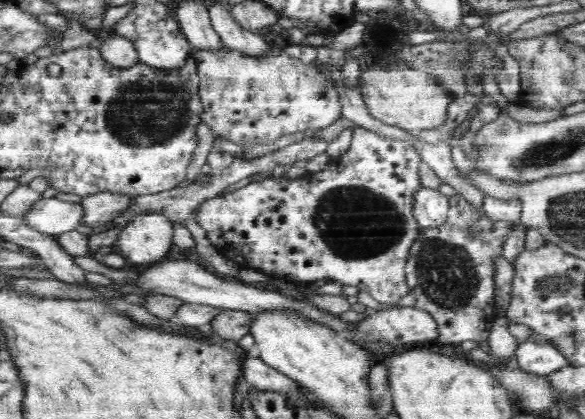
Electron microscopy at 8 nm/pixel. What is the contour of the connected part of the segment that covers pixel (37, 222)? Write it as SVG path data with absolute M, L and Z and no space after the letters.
M42 198L30 210L25 221L30 227L54 236L70 233L85 224L85 207L80 203L62 201L62 199Z

